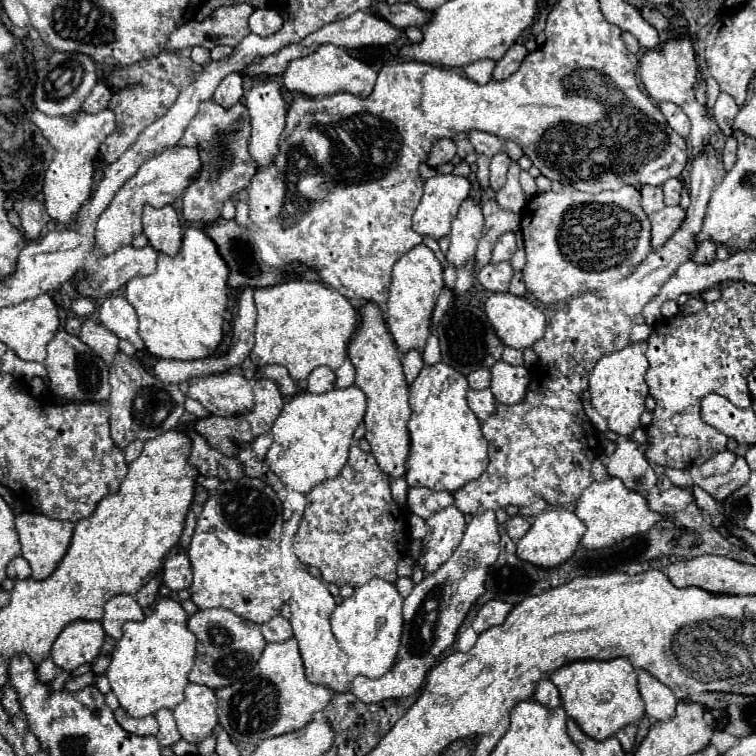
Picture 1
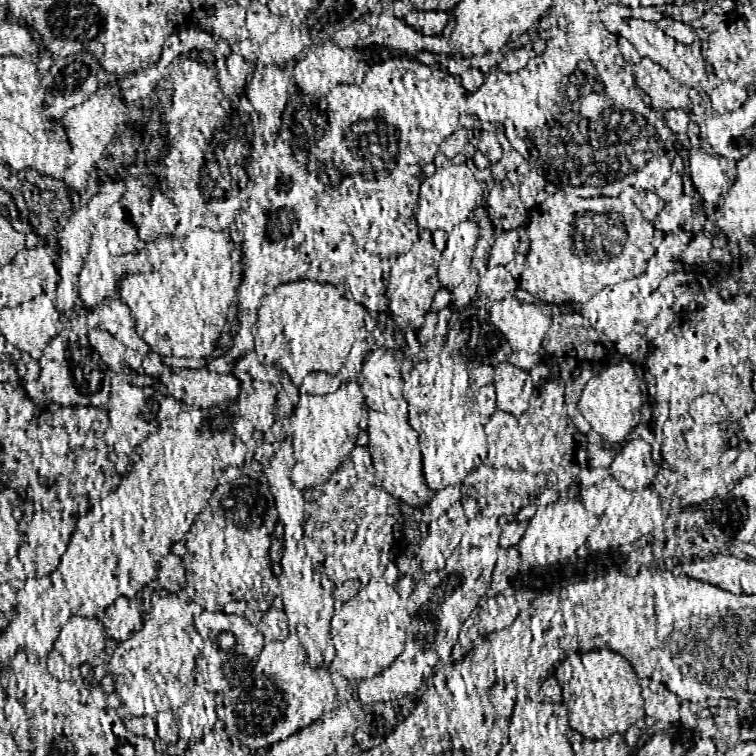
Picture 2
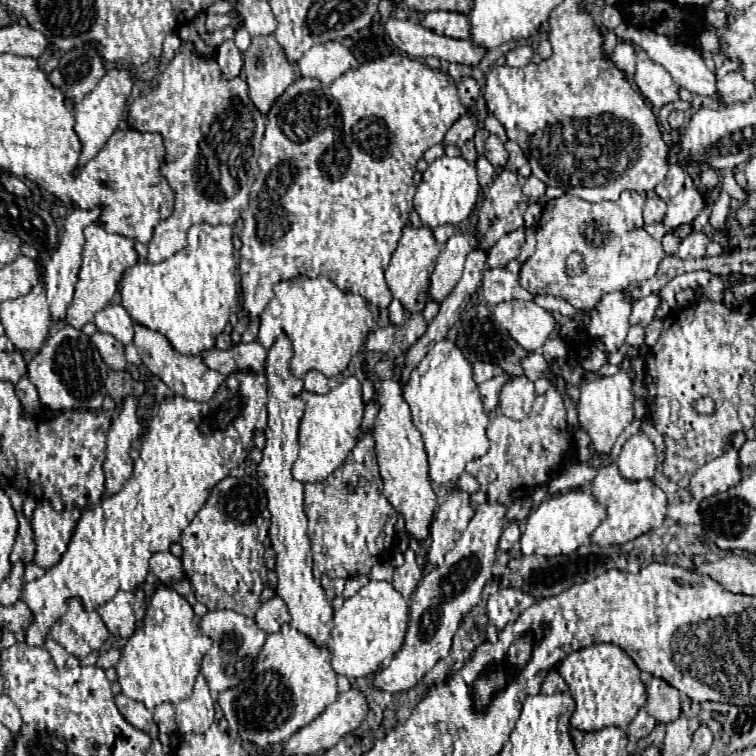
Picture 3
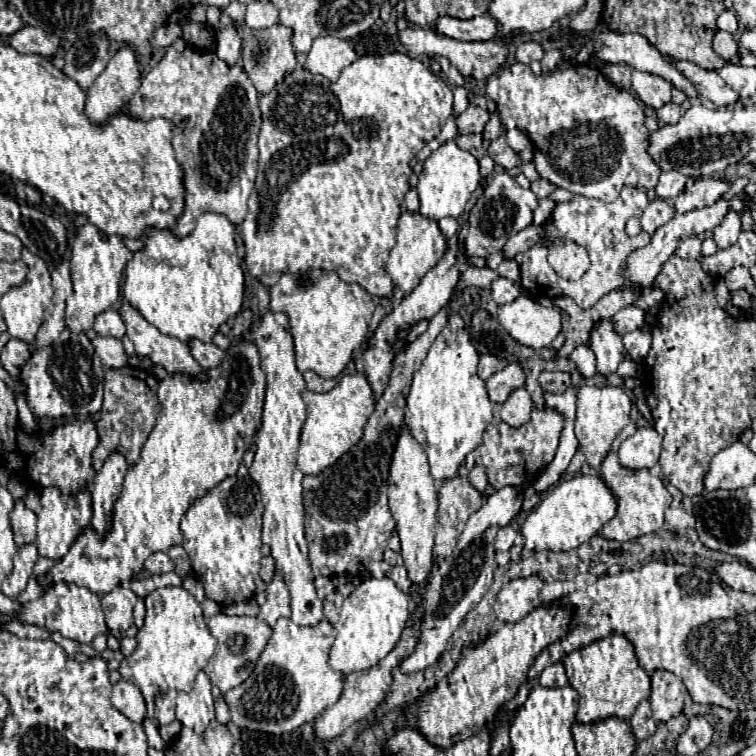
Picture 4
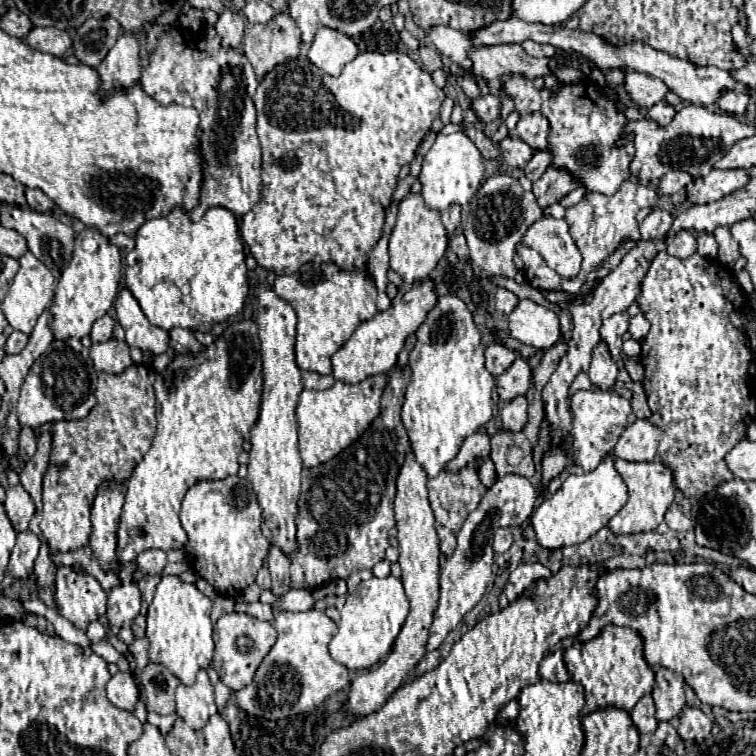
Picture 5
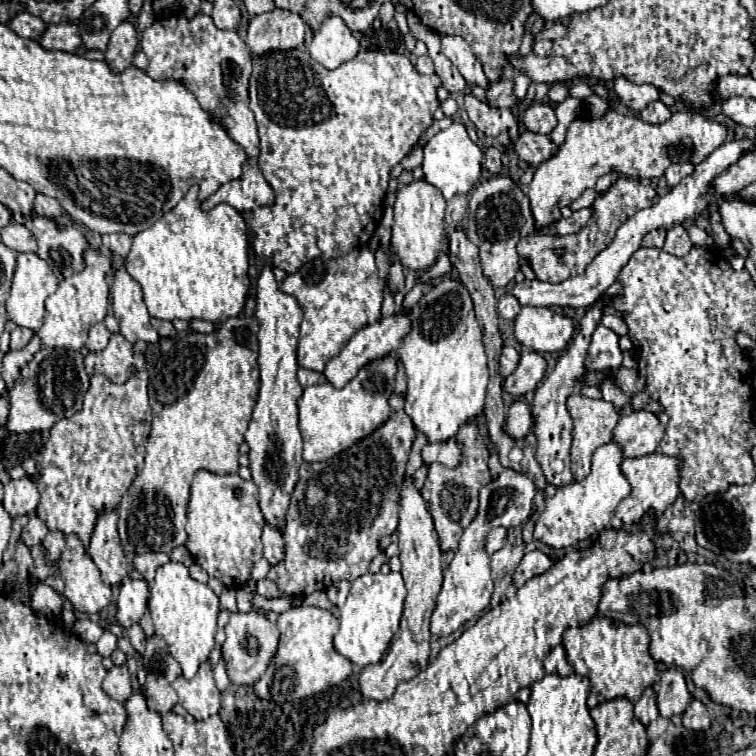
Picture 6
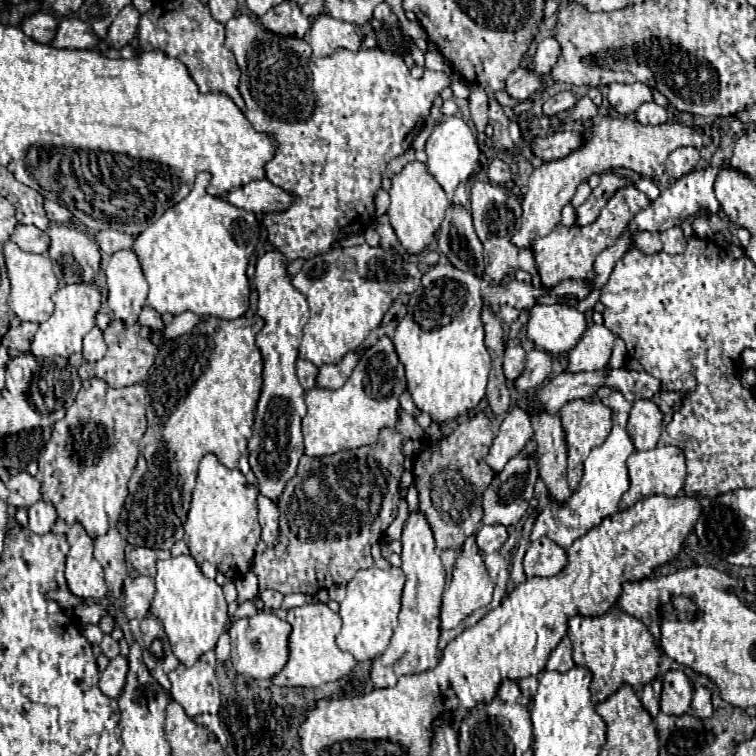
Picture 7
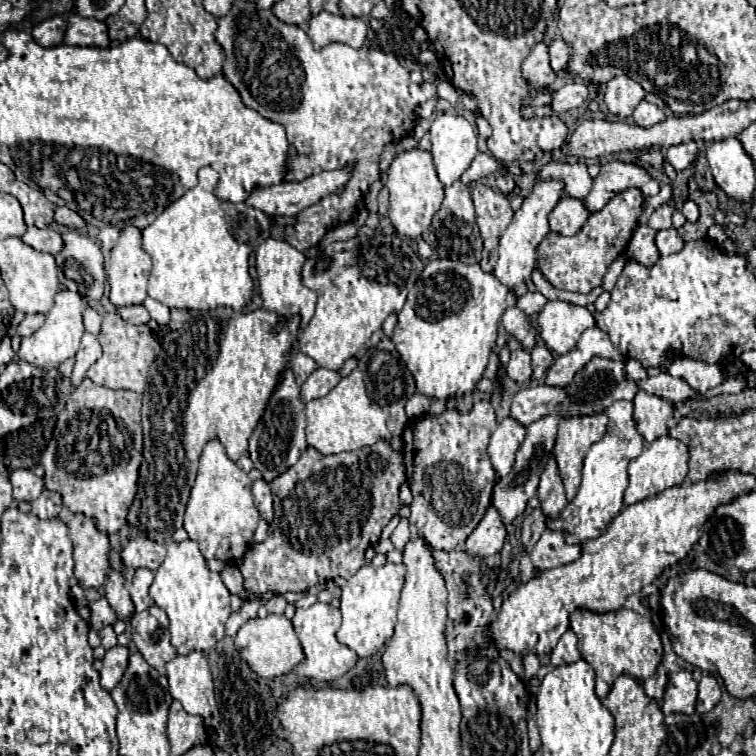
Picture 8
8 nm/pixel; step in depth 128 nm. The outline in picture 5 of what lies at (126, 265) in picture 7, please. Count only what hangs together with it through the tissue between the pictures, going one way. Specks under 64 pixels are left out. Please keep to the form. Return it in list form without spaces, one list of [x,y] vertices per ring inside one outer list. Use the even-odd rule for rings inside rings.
[[[122,288],[118,292],[114,308],[118,322],[126,332],[126,342],[130,344],[130,348],[150,350],[154,354],[162,354],[168,350],[168,332],[148,322],[138,300],[128,288]]]

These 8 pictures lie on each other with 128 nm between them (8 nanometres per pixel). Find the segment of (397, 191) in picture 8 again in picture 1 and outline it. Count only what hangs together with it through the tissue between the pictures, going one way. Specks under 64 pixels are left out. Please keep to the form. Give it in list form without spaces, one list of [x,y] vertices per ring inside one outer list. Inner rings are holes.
[[[424,244],[414,246],[408,250],[392,270],[392,284],[388,292],[388,310],[386,310],[386,324],[388,330],[398,346],[400,352],[418,350],[422,352],[426,346],[426,340],[430,338],[430,326],[432,326],[432,310],[436,306],[436,300],[444,288],[442,280],[442,264],[436,260],[434,252],[426,248]]]

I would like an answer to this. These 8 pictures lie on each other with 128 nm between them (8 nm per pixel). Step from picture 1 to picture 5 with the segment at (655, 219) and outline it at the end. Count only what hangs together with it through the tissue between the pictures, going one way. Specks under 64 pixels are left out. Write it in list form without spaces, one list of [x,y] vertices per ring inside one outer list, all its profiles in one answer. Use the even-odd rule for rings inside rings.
[[[712,170],[704,178],[696,178],[688,190],[688,200],[692,204],[710,204],[716,202],[742,186],[746,186],[750,180],[748,170]]]

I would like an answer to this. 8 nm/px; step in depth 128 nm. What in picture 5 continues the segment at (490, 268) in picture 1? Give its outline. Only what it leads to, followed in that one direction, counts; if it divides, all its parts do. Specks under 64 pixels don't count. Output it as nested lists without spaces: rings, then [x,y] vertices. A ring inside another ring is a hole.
[[[498,288],[494,300],[496,300],[496,310],[498,310],[500,314],[506,314],[506,316],[508,316],[508,314],[516,308],[516,304],[520,302],[520,300],[518,300],[510,290],[506,290],[506,288]]]

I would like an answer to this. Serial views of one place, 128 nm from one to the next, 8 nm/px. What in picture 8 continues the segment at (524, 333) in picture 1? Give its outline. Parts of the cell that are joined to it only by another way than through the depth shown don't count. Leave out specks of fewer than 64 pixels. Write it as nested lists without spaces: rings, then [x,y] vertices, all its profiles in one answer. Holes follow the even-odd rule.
[[[548,302],[538,316],[540,336],[556,354],[574,350],[580,334],[594,326],[594,314],[588,308],[568,302]]]

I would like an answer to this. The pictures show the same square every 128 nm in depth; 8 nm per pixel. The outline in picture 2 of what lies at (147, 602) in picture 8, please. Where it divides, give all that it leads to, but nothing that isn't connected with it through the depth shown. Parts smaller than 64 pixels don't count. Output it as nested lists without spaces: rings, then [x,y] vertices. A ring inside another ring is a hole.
[[[116,598],[102,616],[102,624],[106,626],[106,634],[114,640],[124,640],[132,630],[140,630],[142,616],[132,598]]]

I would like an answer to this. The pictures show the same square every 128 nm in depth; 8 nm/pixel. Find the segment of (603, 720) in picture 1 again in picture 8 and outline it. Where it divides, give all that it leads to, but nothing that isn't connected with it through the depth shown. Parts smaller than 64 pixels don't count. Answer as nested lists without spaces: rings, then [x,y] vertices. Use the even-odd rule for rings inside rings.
[[[578,608],[570,614],[570,628],[578,636],[578,650],[582,658],[596,670],[596,694],[606,698],[616,676],[630,674],[636,680],[650,678],[662,660],[662,640],[648,616],[634,610],[620,608],[616,612],[598,614]]]

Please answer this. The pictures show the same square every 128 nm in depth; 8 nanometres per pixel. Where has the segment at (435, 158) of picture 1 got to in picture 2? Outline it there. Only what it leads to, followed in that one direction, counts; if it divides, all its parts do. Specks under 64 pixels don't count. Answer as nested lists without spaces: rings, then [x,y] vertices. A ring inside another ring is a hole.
[[[456,130],[452,134],[448,134],[448,138],[444,138],[444,142],[440,144],[440,152],[448,158],[464,152],[466,146],[466,130]]]

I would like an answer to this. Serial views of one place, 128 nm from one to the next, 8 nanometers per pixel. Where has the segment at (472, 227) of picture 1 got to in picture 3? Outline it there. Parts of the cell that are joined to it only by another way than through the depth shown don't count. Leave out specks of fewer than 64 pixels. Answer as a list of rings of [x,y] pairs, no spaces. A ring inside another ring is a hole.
[[[456,232],[444,244],[444,250],[440,252],[440,256],[436,260],[436,268],[430,274],[430,284],[428,284],[428,290],[426,290],[428,300],[442,302],[452,292],[452,288],[460,280],[464,260],[466,260],[470,250],[472,250],[470,238],[464,232]]]

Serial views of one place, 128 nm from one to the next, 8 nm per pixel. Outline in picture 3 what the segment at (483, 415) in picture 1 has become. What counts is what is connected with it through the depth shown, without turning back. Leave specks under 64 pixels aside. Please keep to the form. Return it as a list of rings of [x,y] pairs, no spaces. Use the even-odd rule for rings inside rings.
[[[498,374],[486,382],[482,382],[478,388],[480,388],[480,394],[482,394],[482,402],[484,402],[484,408],[488,412],[492,412],[496,406],[498,406],[498,396],[500,396],[500,390],[502,386],[510,380],[508,374]]]

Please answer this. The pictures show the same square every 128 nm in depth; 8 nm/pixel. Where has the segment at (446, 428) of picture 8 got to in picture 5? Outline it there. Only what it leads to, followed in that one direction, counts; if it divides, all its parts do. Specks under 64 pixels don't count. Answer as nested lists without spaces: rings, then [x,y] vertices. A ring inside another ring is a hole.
[[[474,466],[462,468],[456,474],[442,470],[438,476],[428,480],[428,494],[430,494],[430,506],[436,516],[436,532],[440,536],[440,550],[442,554],[450,556],[456,548],[456,534],[462,528],[466,516],[478,506],[480,498],[484,496],[486,486],[478,478],[478,470]],[[450,516],[450,518],[448,518]]]

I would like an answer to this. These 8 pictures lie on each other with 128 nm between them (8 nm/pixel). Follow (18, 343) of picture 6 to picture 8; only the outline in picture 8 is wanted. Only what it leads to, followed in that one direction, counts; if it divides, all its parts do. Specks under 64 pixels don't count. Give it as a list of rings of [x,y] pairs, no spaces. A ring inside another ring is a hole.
[[[26,314],[24,320],[18,324],[18,334],[20,334],[22,338],[34,334],[34,332],[44,324],[44,320],[46,320],[44,314]]]

